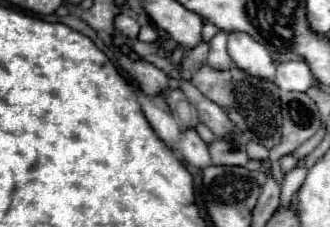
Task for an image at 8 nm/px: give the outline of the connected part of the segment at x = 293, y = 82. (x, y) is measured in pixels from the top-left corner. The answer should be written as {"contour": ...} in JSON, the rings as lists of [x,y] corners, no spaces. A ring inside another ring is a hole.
{"contour":[[[281,62],[277,66],[275,84],[281,90],[307,92],[311,88],[311,70],[305,62]]]}

